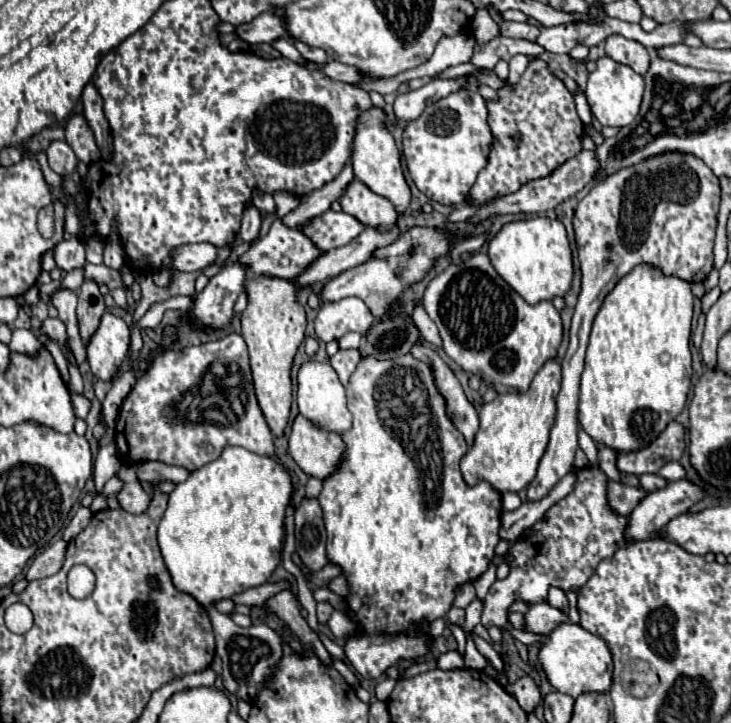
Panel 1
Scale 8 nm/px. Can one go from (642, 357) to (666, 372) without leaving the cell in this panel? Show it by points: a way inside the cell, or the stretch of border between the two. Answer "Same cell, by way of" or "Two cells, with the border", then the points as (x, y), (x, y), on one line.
Same cell, by way of (654, 369)

